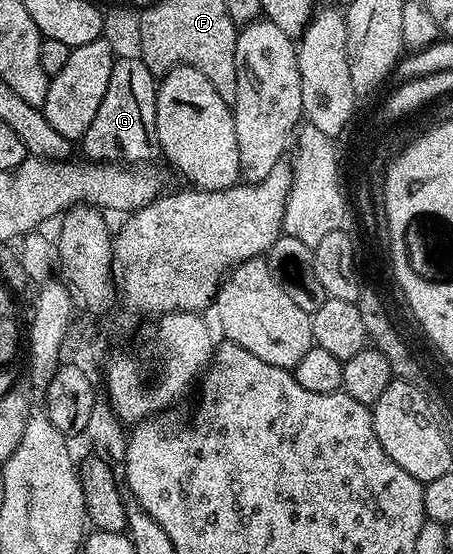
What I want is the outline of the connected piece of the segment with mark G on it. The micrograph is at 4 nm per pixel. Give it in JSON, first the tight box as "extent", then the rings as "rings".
{"extent":[82,55,161,162],"rings":[[[138,55],[116,59],[113,74],[109,74],[105,98],[101,98],[101,106],[97,106],[97,114],[82,138],[82,155],[91,162],[147,162],[143,160],[158,157],[161,149],[155,129],[156,87],[156,73],[151,72]]]}

